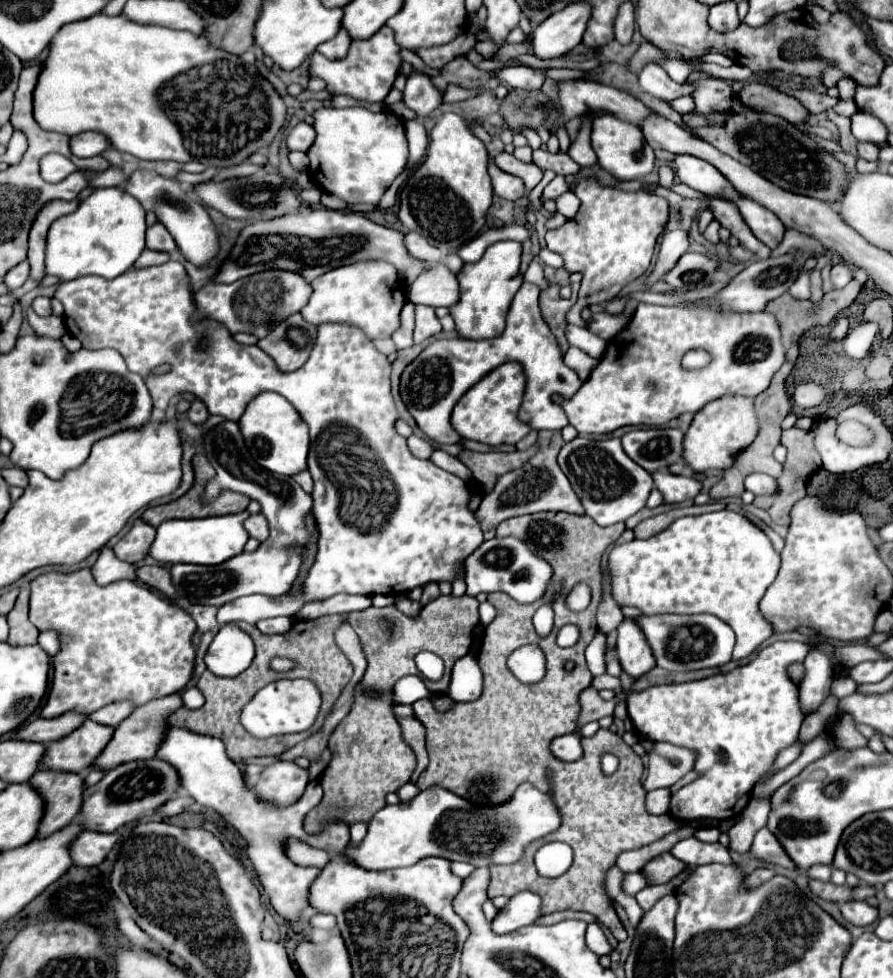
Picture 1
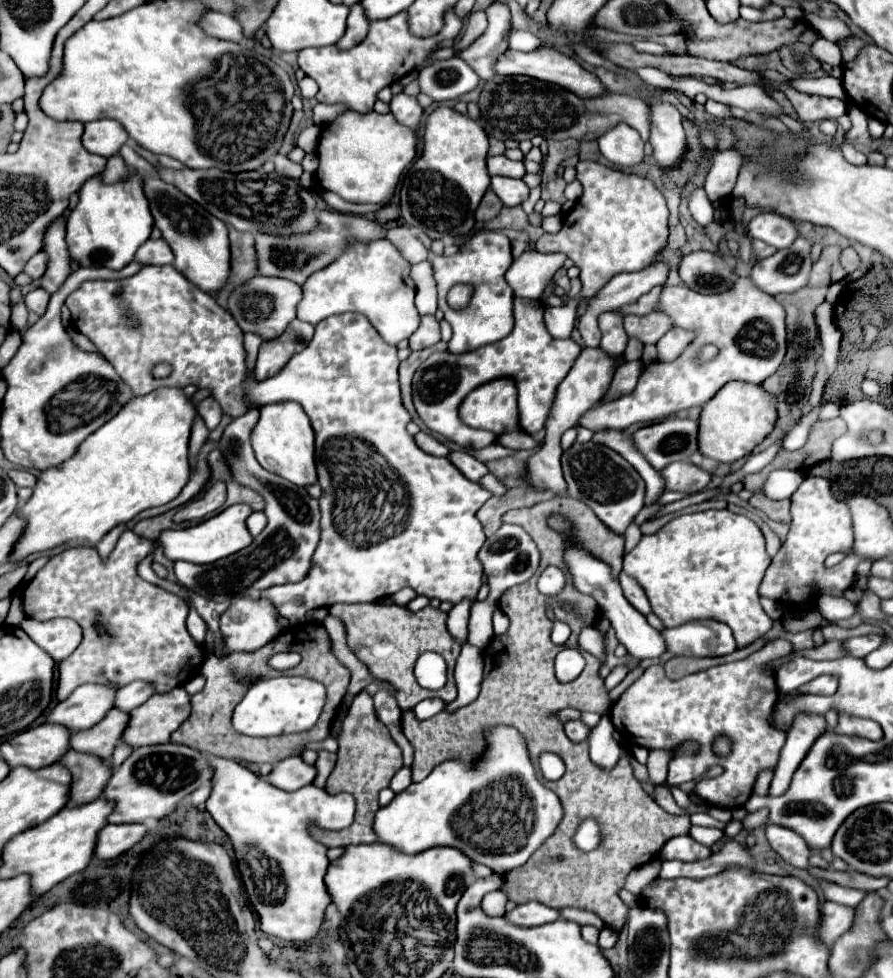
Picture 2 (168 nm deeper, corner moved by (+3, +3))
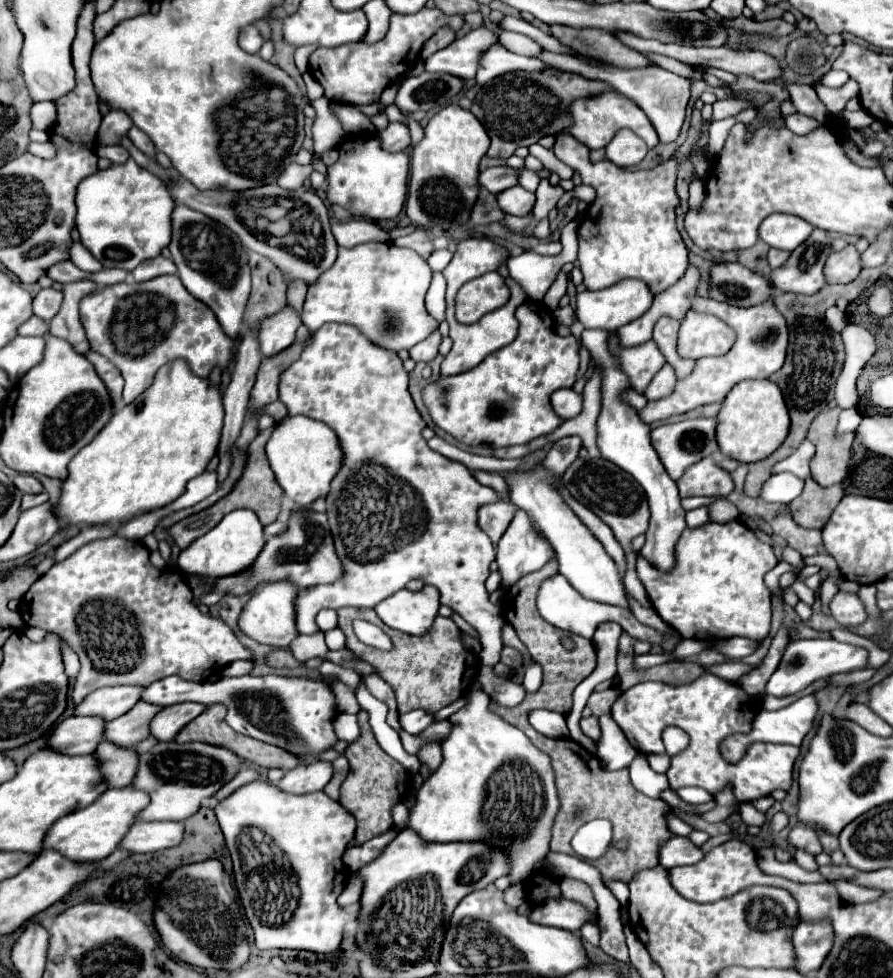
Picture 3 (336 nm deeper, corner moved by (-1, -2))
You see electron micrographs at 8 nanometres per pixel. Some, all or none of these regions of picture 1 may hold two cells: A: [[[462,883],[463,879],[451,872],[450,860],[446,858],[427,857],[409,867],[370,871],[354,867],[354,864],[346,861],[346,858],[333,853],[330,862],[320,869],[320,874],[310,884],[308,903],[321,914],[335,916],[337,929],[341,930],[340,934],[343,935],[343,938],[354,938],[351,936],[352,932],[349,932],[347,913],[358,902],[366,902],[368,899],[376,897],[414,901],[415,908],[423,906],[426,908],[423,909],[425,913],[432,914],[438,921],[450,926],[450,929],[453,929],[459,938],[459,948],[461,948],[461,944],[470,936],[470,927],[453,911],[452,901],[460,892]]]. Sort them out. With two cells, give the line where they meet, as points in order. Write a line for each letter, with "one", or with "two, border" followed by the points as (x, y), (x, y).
A: one

